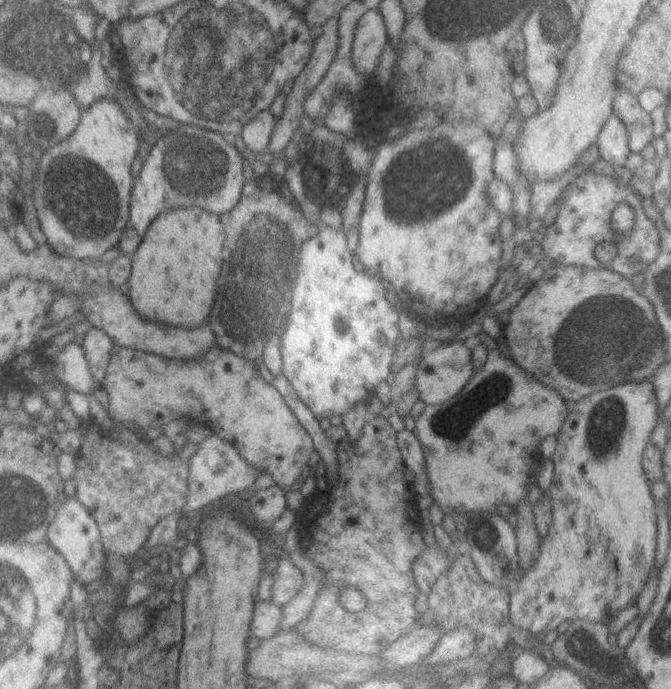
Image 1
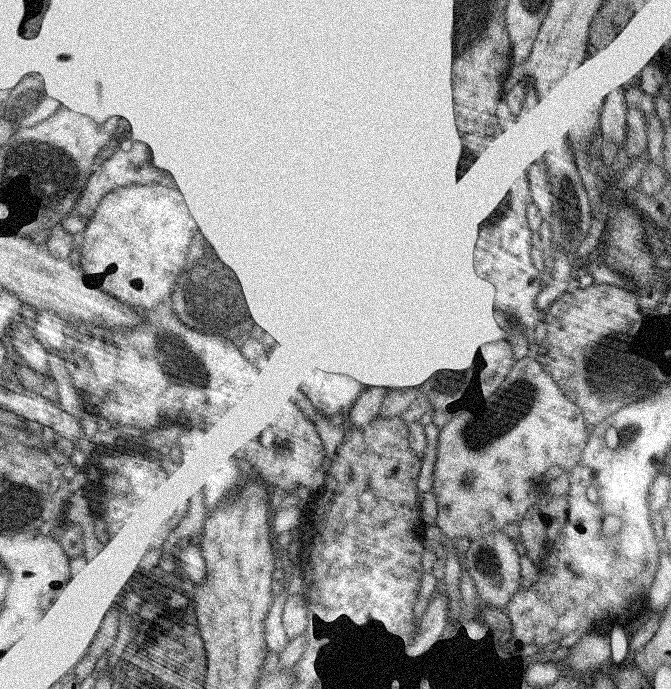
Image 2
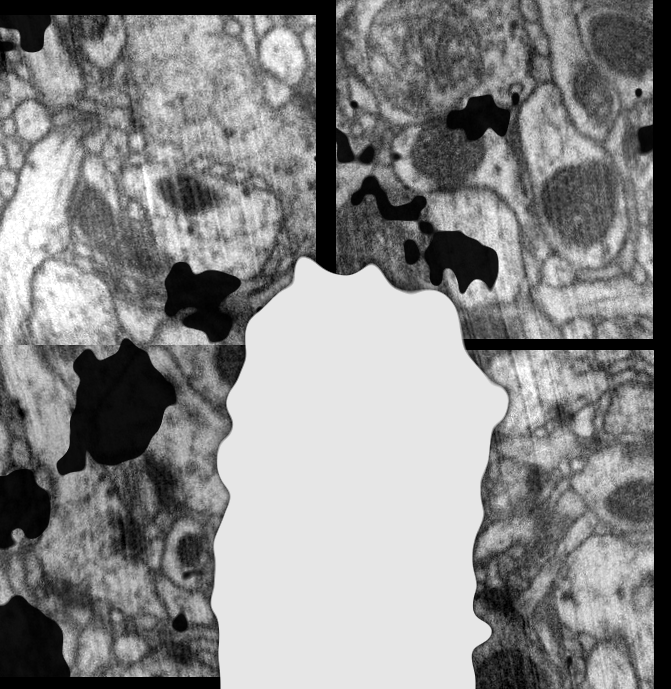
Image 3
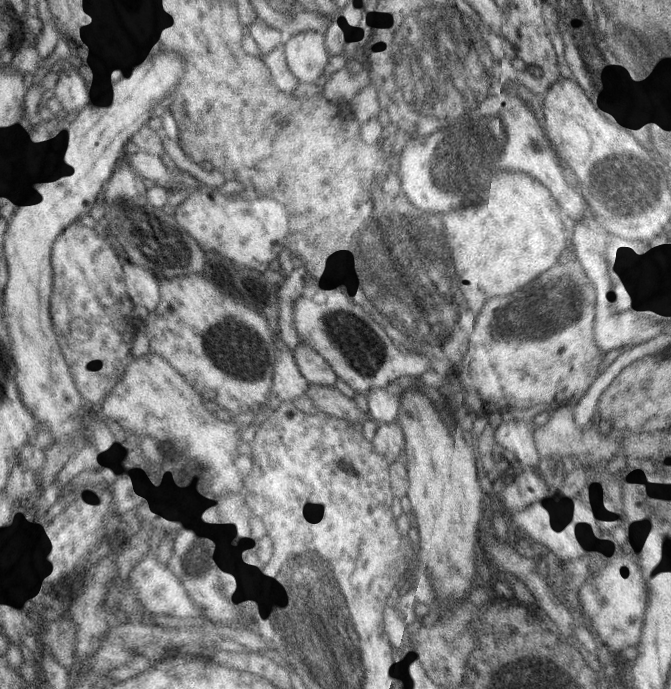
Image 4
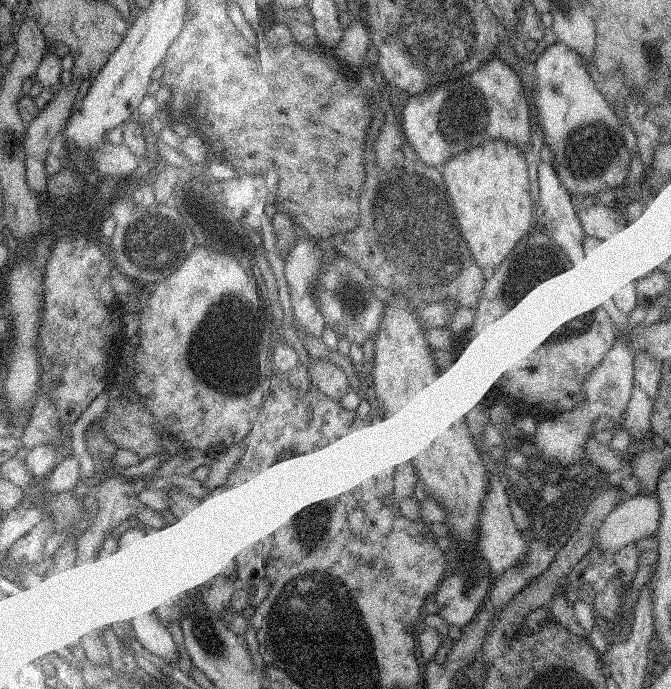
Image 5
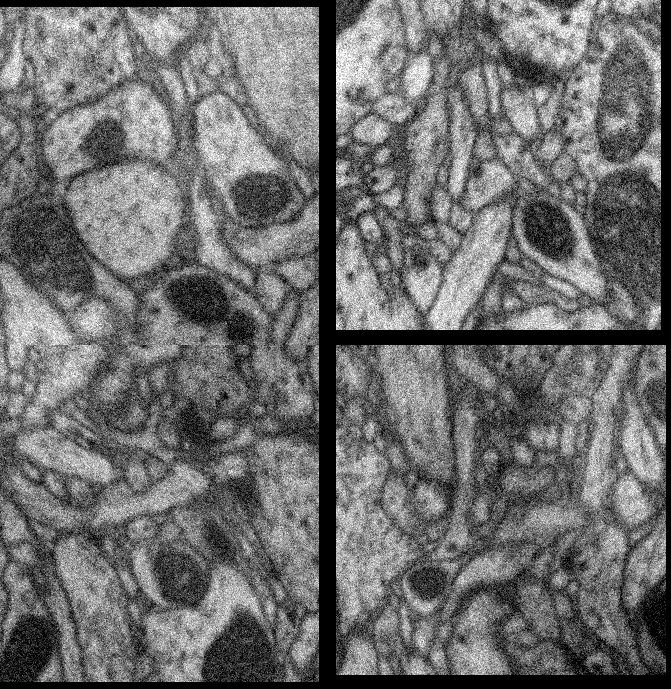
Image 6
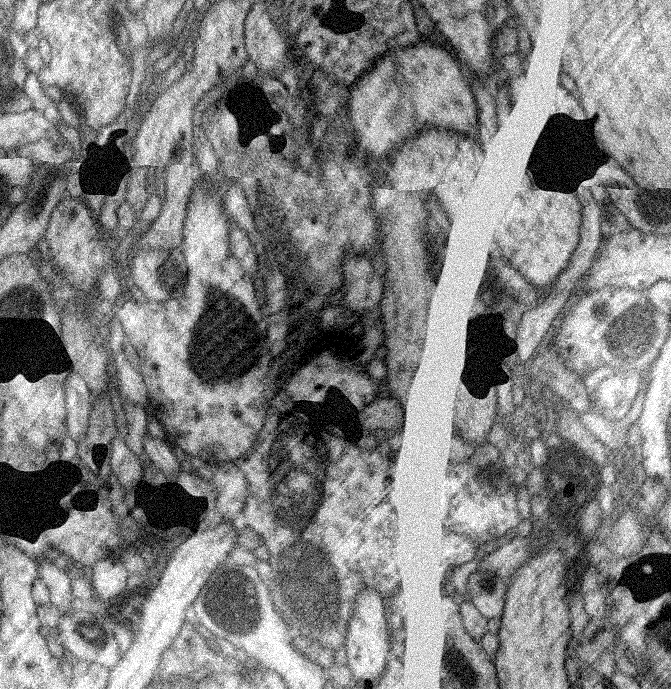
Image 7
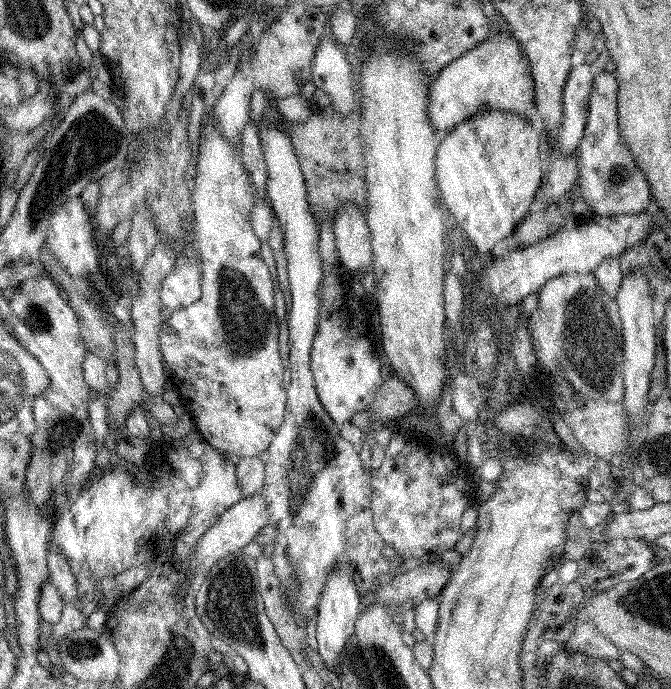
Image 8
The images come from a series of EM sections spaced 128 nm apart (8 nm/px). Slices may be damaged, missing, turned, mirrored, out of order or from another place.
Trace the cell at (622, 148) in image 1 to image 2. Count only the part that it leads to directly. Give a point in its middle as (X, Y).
(613, 122)

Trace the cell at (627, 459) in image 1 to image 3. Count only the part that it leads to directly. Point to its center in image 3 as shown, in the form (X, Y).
(91, 552)

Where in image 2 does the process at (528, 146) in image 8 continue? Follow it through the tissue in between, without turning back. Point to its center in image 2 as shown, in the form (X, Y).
(139, 233)

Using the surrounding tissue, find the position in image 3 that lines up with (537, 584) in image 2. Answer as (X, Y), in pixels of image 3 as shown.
(146, 560)

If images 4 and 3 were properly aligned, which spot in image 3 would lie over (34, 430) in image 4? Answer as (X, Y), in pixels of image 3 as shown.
(34, 436)

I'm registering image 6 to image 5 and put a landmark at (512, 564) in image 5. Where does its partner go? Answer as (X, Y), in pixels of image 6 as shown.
(477, 565)

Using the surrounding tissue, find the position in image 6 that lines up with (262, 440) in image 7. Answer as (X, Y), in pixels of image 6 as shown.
(596, 53)

